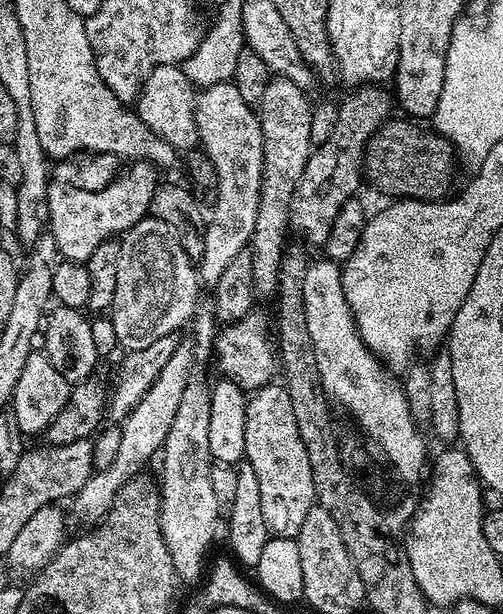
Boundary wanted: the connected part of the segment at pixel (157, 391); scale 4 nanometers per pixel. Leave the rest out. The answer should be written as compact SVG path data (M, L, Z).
M187 337L180 340L169 362L165 364L161 373L146 390L140 403L124 418L120 428L121 443L119 443L119 450L113 463L105 469L96 470L70 500L69 515L72 520L73 518L81 521L102 520L109 512L119 487L124 482L129 482L130 479L138 476L142 472L141 467L161 451L169 427L175 418L185 385L195 371L194 347L192 338Z

